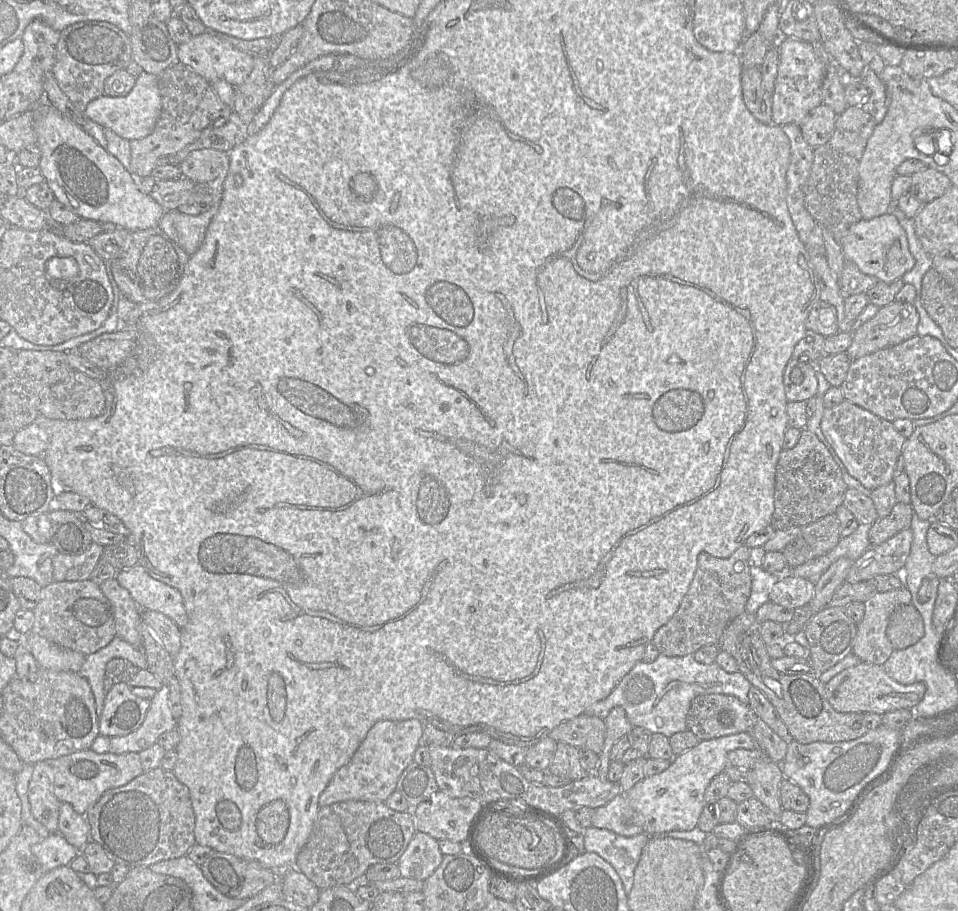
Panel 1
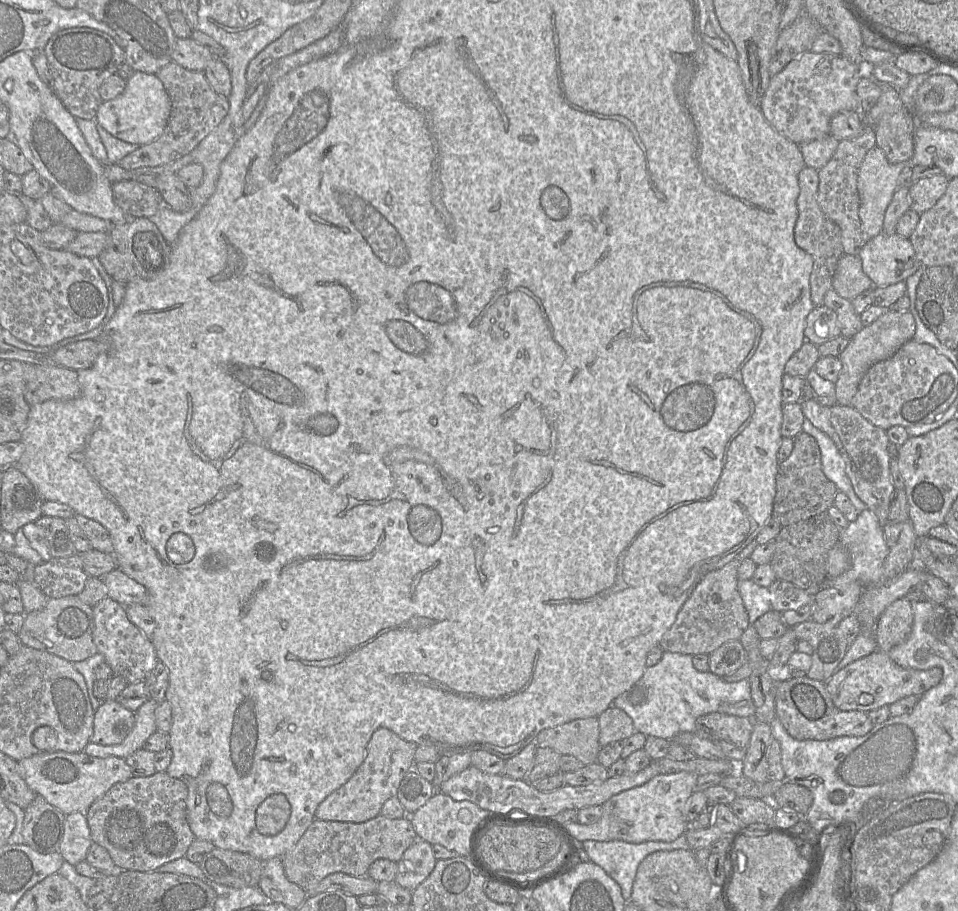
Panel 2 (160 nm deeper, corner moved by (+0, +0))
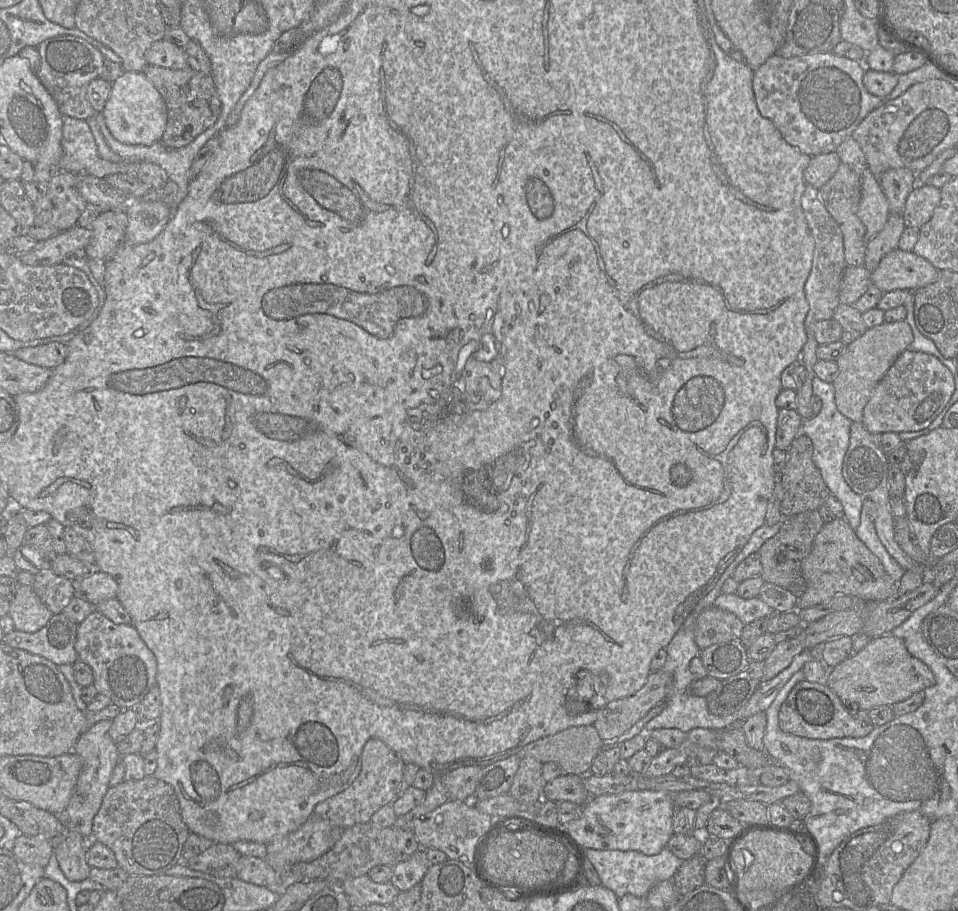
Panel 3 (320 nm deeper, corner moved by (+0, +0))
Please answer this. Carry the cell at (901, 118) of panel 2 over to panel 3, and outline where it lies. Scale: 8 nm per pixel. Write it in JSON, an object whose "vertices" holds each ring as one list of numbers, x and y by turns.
{"vertices":[[907,168,889,169,880,177,880,185,891,213,902,213,908,196,918,186,918,176]]}

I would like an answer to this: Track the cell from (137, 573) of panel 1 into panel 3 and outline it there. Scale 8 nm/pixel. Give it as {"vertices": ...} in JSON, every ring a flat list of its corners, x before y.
{"vertices":[[101,570,92,571,75,582,74,596,98,605,100,602,115,598,118,592,117,581]]}

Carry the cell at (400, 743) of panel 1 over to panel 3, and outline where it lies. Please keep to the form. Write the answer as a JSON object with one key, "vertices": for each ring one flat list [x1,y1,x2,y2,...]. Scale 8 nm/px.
{"vertices":[[368,739,362,749,361,770,357,778,345,790,319,802,313,813,343,828,369,822,376,811,397,798,404,767,404,761,383,741]]}

